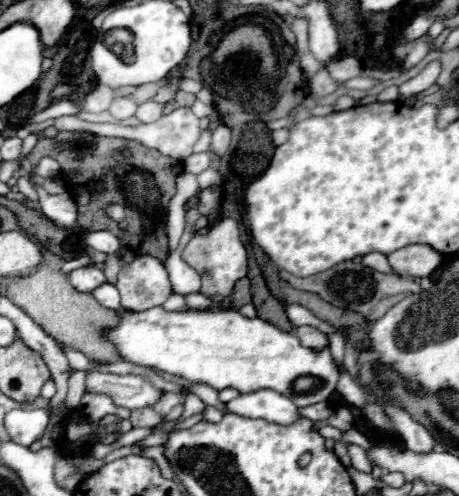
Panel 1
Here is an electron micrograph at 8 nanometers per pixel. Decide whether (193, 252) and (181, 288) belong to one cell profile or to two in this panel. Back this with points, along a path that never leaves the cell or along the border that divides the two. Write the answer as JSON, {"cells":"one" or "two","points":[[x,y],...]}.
{"cells":"two","points":[[180,253],[181,258],[186,263],[188,263],[188,265],[190,265],[192,269],[195,269],[198,272],[198,275],[200,275],[200,292]]}

